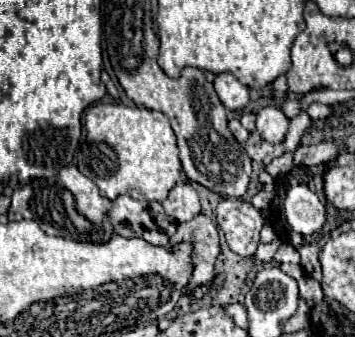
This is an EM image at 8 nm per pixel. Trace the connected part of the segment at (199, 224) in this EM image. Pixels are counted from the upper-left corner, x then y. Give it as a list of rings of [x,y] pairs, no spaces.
[[[197,214],[191,222],[181,222],[177,226],[175,238],[171,238],[171,244],[191,240],[193,242],[193,278],[189,282],[189,290],[201,298],[213,280],[213,266],[215,258],[219,254],[219,234],[215,222],[205,216]]]

